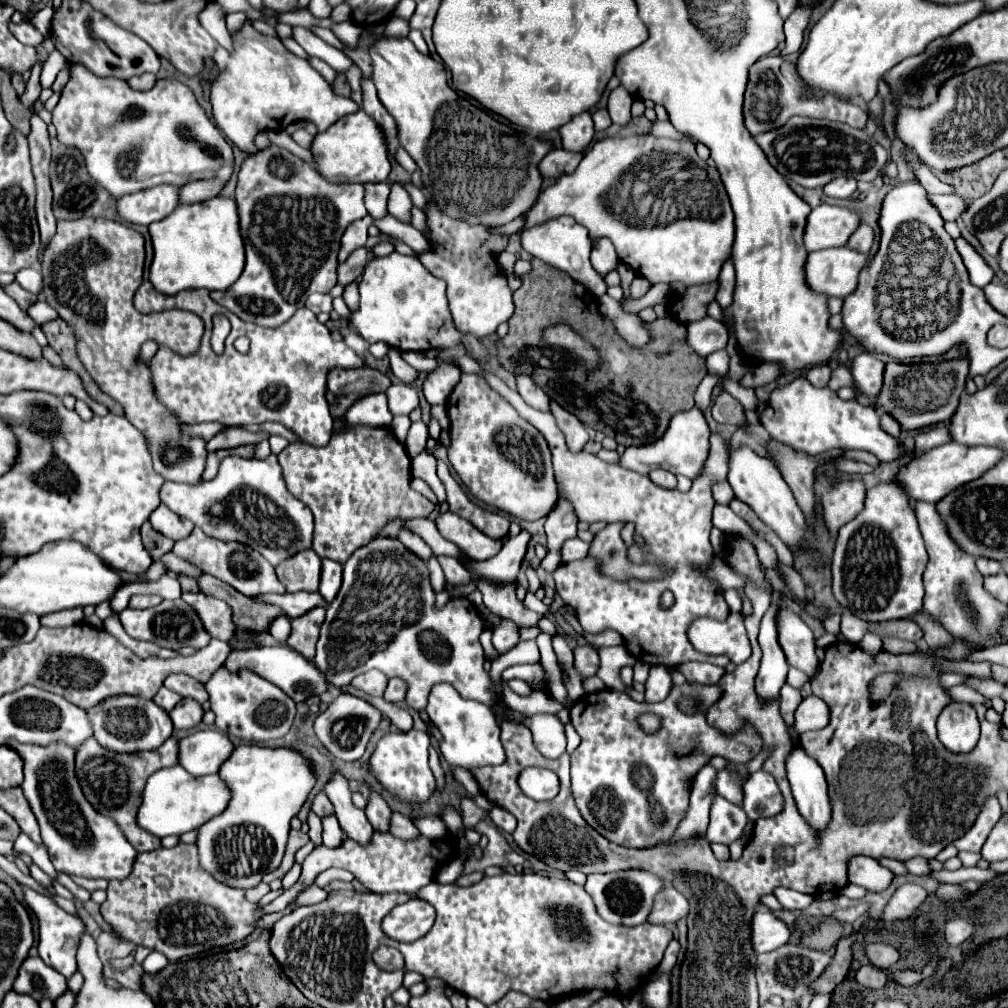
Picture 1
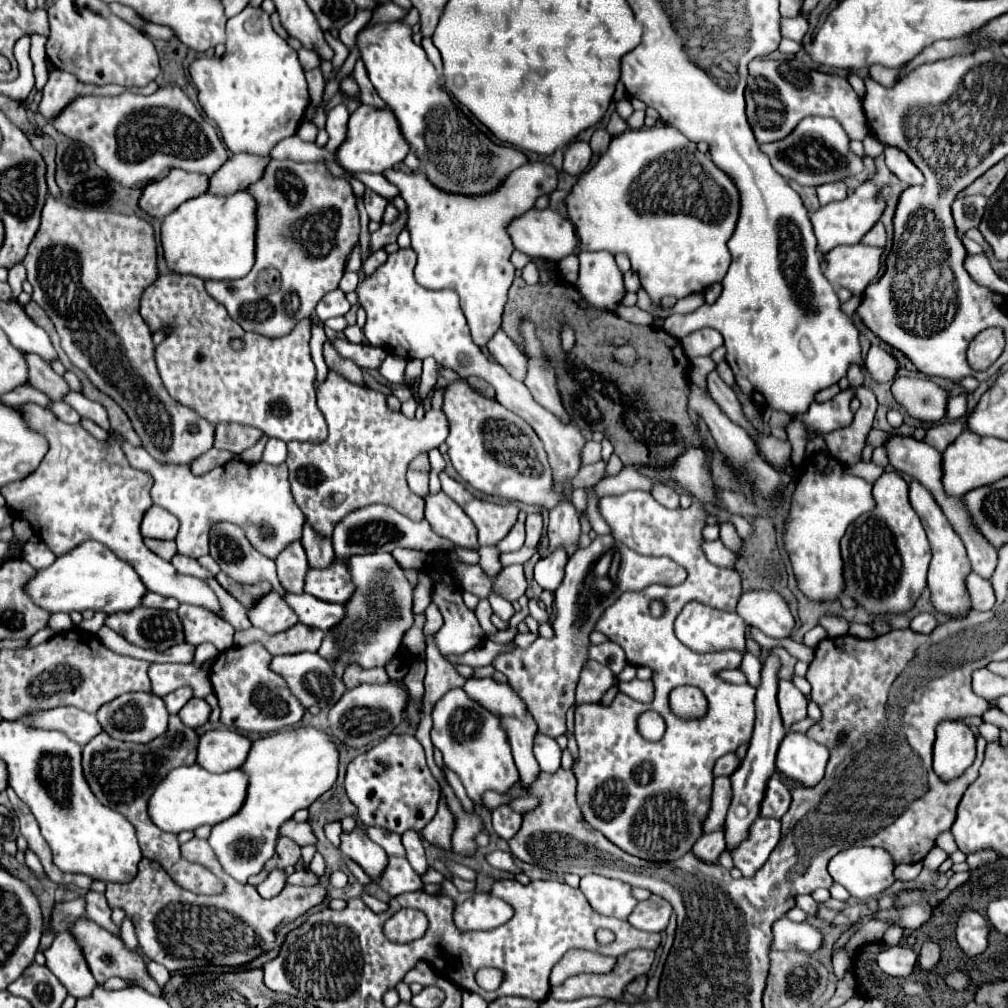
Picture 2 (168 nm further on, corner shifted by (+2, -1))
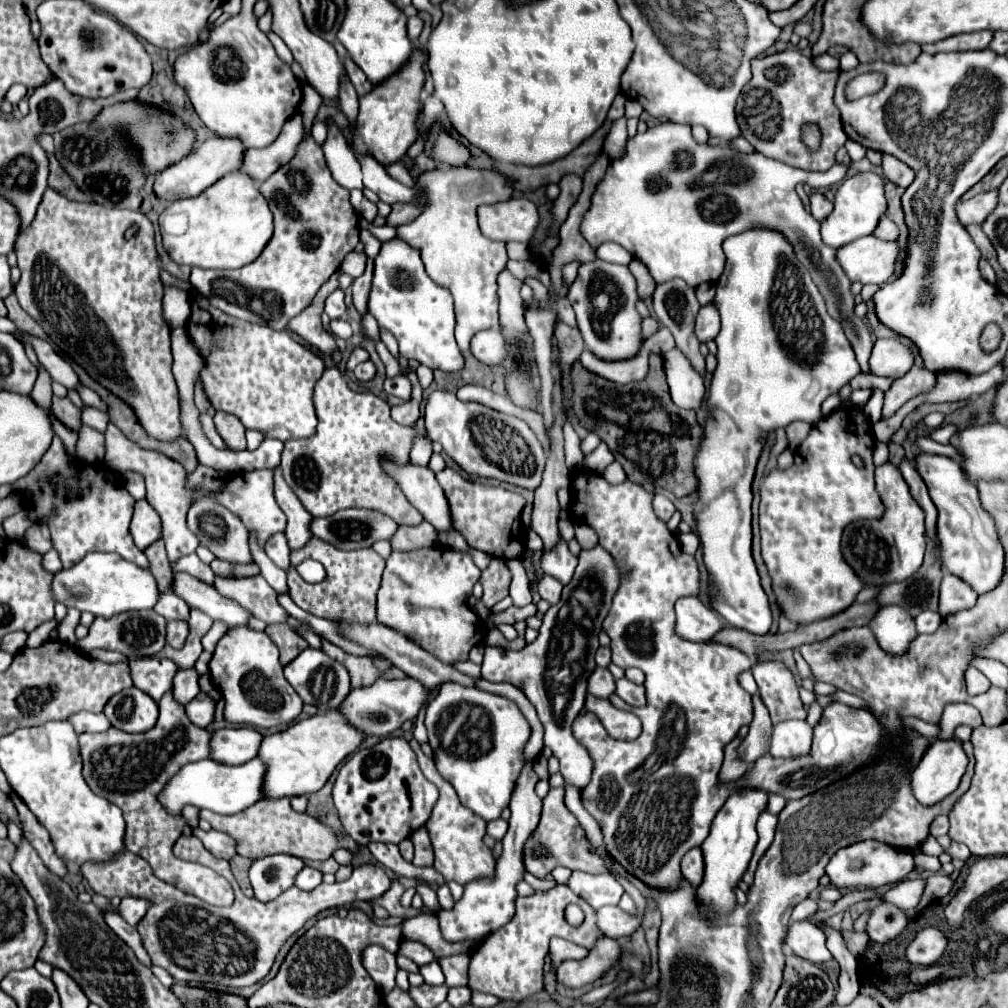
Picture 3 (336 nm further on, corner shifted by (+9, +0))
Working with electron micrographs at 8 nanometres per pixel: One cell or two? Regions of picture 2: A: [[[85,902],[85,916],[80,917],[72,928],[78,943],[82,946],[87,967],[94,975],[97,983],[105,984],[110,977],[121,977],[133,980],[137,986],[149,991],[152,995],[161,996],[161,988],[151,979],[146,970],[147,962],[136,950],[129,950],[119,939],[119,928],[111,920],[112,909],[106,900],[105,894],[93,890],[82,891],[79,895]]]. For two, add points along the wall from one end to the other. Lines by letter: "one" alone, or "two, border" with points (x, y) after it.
A: two, border (84, 916), (101, 926), (118, 936)

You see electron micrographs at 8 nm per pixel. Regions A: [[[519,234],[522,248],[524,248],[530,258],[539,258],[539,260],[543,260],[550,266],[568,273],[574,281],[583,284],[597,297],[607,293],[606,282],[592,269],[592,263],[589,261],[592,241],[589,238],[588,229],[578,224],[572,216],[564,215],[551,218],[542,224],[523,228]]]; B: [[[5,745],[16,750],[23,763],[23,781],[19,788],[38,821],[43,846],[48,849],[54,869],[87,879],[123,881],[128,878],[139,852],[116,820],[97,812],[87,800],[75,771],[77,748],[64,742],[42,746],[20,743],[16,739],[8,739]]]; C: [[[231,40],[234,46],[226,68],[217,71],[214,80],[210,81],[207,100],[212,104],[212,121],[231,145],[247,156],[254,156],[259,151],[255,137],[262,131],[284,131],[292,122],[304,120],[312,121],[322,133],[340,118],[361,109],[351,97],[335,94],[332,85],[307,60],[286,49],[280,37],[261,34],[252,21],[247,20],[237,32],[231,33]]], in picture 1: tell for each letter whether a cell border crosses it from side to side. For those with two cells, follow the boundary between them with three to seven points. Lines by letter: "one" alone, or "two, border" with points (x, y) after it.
A: one
B: one
C: one

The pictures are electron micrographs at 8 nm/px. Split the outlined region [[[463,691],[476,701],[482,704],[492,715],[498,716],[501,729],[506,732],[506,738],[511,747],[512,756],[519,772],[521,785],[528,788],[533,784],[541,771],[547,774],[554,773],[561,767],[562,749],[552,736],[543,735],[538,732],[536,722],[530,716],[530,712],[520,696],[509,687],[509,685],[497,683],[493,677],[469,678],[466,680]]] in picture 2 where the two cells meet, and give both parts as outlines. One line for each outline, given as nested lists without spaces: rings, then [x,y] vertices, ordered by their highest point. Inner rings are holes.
[[[493,677],[469,678],[461,689],[473,701],[482,704],[482,707],[486,708],[492,715],[498,716],[501,729],[506,732],[506,738],[511,747],[512,756],[519,772],[519,781],[525,788],[531,786],[538,773],[541,773],[540,766],[538,766],[533,755],[533,740],[534,736],[537,735],[538,728],[533,717],[530,716],[524,701],[520,699],[520,696],[509,685],[497,683]]]
[[[537,732],[533,740],[533,755],[540,770],[547,774],[554,773],[561,767],[562,749],[552,736]]]

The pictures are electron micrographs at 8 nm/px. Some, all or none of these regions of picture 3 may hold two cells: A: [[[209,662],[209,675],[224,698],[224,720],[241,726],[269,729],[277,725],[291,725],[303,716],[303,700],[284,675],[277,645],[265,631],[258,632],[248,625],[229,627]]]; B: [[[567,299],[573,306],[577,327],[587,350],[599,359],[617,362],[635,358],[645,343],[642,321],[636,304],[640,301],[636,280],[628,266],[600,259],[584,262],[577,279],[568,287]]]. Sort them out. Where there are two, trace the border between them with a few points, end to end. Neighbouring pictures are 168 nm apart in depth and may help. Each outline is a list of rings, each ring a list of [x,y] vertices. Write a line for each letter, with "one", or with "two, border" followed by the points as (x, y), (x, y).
A: one
B: one

